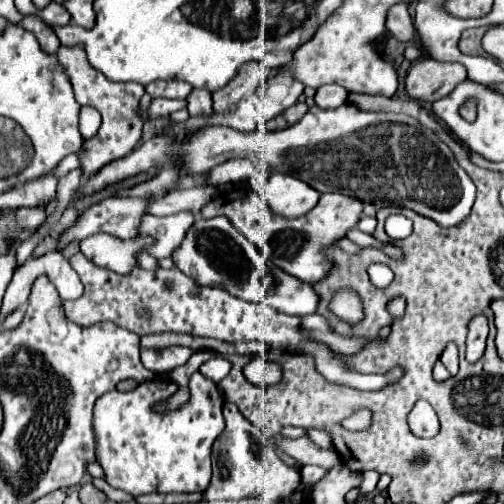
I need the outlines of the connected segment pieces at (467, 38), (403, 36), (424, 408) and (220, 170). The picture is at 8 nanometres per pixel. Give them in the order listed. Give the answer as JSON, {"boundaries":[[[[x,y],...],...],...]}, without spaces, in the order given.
{"boundaries":[[[[466,29],[460,37],[460,51],[466,55],[484,55],[480,37],[480,29]]],[[[394,5],[388,13],[388,21],[386,21],[386,29],[388,33],[392,33],[398,41],[412,41],[416,37],[416,29],[412,23],[412,17],[408,13],[408,5]]],[[[419,400],[408,415],[408,425],[412,433],[420,438],[432,438],[440,429],[438,416],[425,400]]],[[[232,159],[226,161],[224,165],[214,167],[208,171],[208,183],[210,185],[220,185],[220,183],[240,183],[248,179],[254,173],[254,163],[246,159]]]]}

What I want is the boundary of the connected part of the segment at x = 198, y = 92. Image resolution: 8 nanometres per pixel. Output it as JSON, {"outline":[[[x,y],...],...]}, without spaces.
{"outline":[[[194,89],[188,97],[188,113],[190,115],[212,115],[214,109],[212,109],[212,97],[208,91],[202,91],[202,89]]]}

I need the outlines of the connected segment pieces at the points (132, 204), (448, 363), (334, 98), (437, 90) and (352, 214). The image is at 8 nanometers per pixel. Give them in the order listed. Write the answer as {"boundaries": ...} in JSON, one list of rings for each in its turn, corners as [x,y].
{"boundaries":[[[[112,197],[92,205],[76,225],[72,225],[60,239],[58,249],[70,241],[82,241],[94,233],[110,233],[118,239],[130,239],[138,235],[142,219],[148,215],[148,207],[154,199],[146,197]]],[[[448,343],[448,347],[444,349],[444,353],[442,353],[440,359],[442,359],[444,367],[446,367],[452,375],[458,373],[458,347],[456,347],[456,343]]],[[[324,85],[316,91],[316,105],[322,109],[334,109],[346,103],[348,99],[348,91],[340,85]]],[[[420,59],[406,75],[406,93],[416,101],[438,101],[446,97],[458,83],[466,79],[460,63],[440,63],[436,59]]],[[[236,187],[232,191],[218,193],[202,211],[202,219],[212,219],[218,215],[224,215],[232,221],[232,225],[254,245],[258,245],[260,253],[272,261],[274,265],[282,267],[286,273],[292,273],[300,281],[316,283],[322,281],[328,275],[328,269],[332,269],[332,261],[324,257],[324,249],[334,247],[342,237],[346,237],[348,229],[354,229],[362,215],[362,201],[342,195],[342,193],[324,193],[320,195],[318,205],[308,211],[302,217],[286,219],[272,209],[268,209],[268,203],[248,187]]]]}

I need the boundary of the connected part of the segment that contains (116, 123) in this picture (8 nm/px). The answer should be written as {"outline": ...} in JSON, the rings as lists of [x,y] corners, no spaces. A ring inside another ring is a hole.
{"outline":[[[62,45],[58,49],[56,57],[58,57],[60,65],[64,65],[64,71],[68,73],[68,79],[72,81],[76,101],[80,105],[94,107],[102,115],[102,125],[100,125],[96,137],[92,137],[84,143],[84,151],[82,151],[82,159],[80,159],[80,167],[84,171],[82,181],[86,181],[92,173],[96,173],[106,163],[126,157],[140,141],[144,119],[138,115],[138,105],[144,95],[144,87],[138,83],[108,81],[108,77],[104,77],[104,73],[100,73],[98,69],[92,69],[92,65],[88,65],[88,59],[80,47],[64,47]]]}

